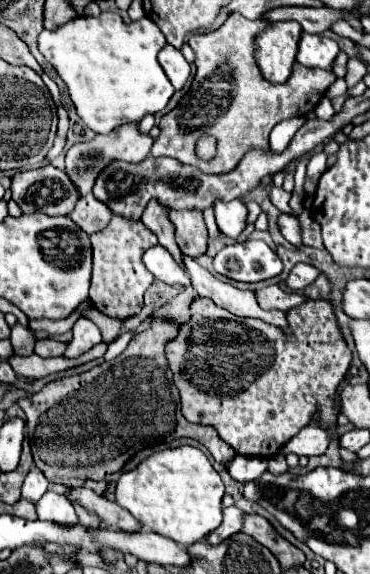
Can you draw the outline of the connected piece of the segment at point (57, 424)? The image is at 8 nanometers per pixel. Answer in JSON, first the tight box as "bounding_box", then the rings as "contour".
{"bounding_box":[16,323,236,481],"contour":[[[152,323],[150,331],[132,337],[128,351],[120,357],[104,361],[86,373],[50,381],[42,391],[16,401],[26,413],[34,463],[48,479],[82,477],[100,481],[120,471],[142,449],[140,445],[170,443],[178,437],[200,441],[224,467],[236,457],[234,447],[222,443],[218,431],[206,425],[194,425],[180,413],[178,389],[172,383],[172,373],[164,357],[164,343],[174,339],[176,333],[178,325]]]}

